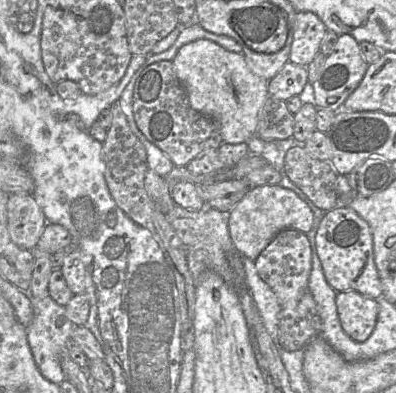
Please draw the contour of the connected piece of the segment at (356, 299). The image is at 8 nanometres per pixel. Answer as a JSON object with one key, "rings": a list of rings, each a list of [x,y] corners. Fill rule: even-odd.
{"rings":[[[349,290],[336,294],[336,306],[344,332],[356,342],[367,340],[378,318],[376,299]]]}

